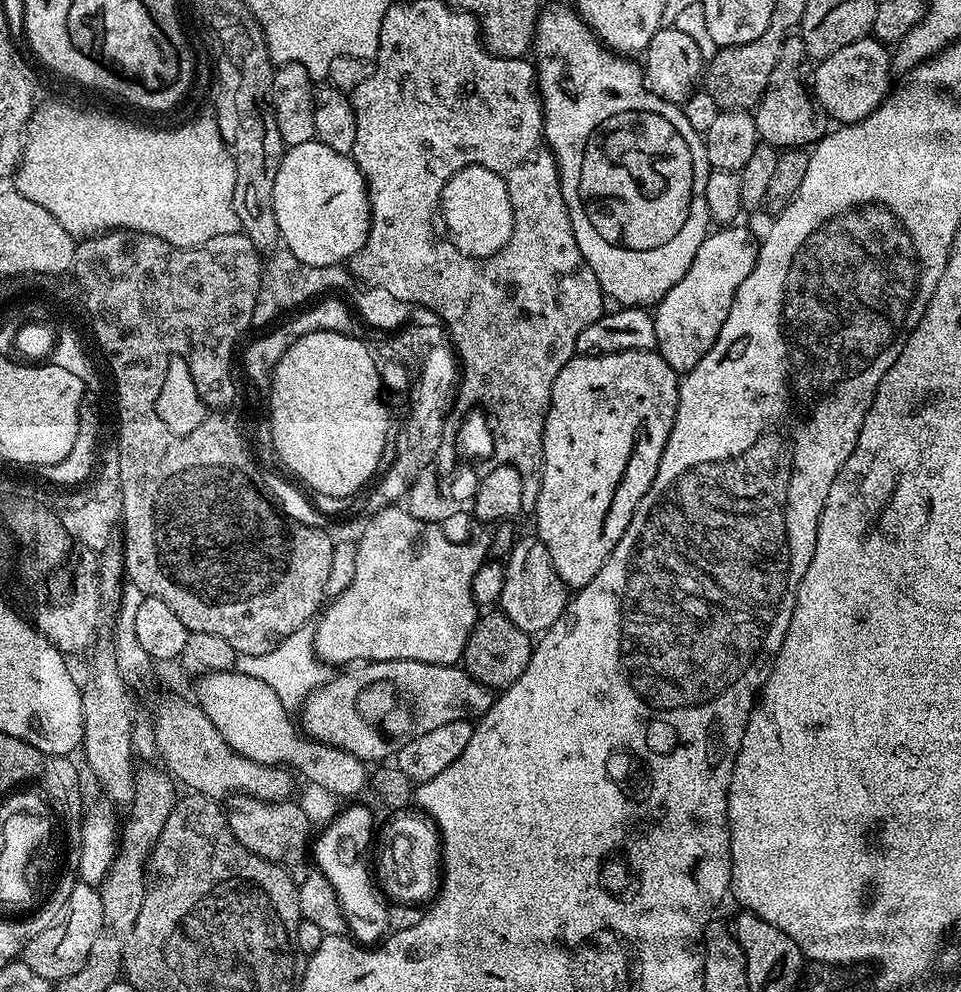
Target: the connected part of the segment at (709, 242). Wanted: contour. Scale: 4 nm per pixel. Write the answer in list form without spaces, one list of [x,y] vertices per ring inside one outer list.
[[[720,226],[709,231],[702,246],[698,246],[698,254],[694,254],[694,262],[690,262],[690,270],[686,270],[679,282],[655,305],[655,351],[677,374],[694,370],[712,349],[722,330],[722,322],[726,322],[726,314],[730,314],[738,286],[742,286],[750,270],[754,270],[757,237],[755,240],[748,228],[736,227]]]

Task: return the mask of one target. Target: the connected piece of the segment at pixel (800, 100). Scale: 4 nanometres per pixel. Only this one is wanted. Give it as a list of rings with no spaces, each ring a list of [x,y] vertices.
[[[799,35],[788,36],[784,49],[780,51],[780,60],[772,71],[768,89],[761,94],[754,109],[756,129],[761,141],[772,145],[777,150],[804,150],[814,146],[826,135],[825,117],[814,107],[813,93],[806,87],[805,81],[804,84],[800,81],[804,76],[803,70],[800,69],[800,63],[803,60],[806,60],[804,43]]]

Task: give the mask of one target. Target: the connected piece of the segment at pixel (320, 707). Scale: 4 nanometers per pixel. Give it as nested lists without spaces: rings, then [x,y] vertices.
[[[376,660],[341,672],[344,673],[333,675],[307,697],[300,708],[302,724],[311,739],[344,749],[366,764],[395,757],[406,743],[448,721],[484,715],[496,697],[456,664]]]

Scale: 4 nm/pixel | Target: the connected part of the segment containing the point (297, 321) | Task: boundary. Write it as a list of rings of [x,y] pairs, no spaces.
[[[340,298],[317,299],[311,306],[297,311],[295,314],[289,315],[283,322],[269,327],[267,331],[264,332],[266,333],[265,336],[258,337],[257,340],[245,350],[244,372],[248,375],[248,380],[254,387],[264,388],[264,390],[271,389],[272,377],[270,373],[272,369],[278,366],[282,354],[286,354],[286,350],[290,350],[290,346],[294,346],[294,342],[298,342],[298,338],[306,338],[306,334],[314,334],[315,332],[337,332],[343,336],[357,335],[358,330],[356,330],[356,324],[358,325],[358,320],[354,315],[353,309],[349,307],[349,305],[348,309],[342,301],[336,299]]]

